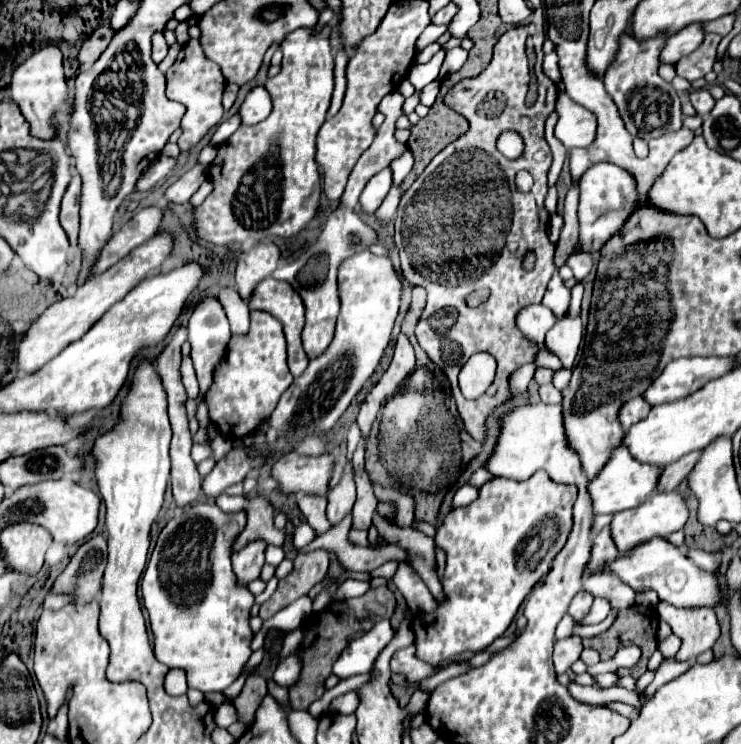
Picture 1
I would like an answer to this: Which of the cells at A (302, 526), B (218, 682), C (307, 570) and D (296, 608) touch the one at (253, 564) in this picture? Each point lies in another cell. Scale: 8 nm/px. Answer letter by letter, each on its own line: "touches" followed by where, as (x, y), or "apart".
A: apart
B: touches (234, 572)
C: apart
D: apart

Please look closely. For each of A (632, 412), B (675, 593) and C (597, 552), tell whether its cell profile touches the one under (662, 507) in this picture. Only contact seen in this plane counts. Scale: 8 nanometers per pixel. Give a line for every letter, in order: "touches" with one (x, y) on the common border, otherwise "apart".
A: apart
B: touches (643, 543)
C: touches (613, 540)

